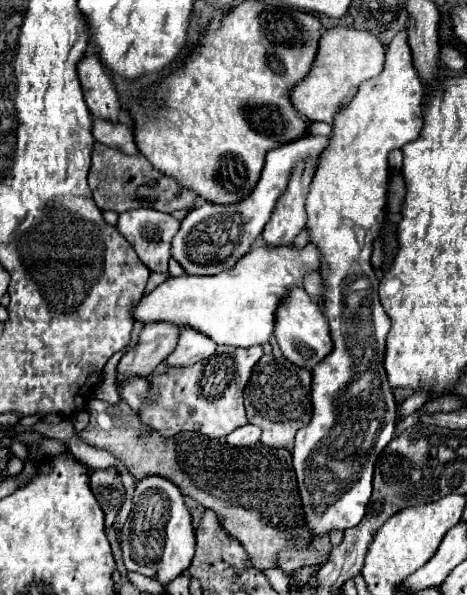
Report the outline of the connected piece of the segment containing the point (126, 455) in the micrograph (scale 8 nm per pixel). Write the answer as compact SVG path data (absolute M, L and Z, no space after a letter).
M104 400L90 402L90 424L86 430L78 432L78 438L90 446L108 450L118 460L124 462L126 470L142 480L148 474L160 474L168 480L176 480L184 496L198 500L204 508L216 512L220 524L242 542L248 550L248 556L260 572L270 568L278 568L278 552L282 550L308 550L312 546L312 532L304 522L304 508L298 494L298 482L292 468L292 456L286 448L268 448L264 444L256 444L254 448L232 448L218 440L210 440L196 432L180 432L172 438L162 438L158 432L152 432L148 426L140 422L138 416L132 416L128 404L120 402L112 406Z

